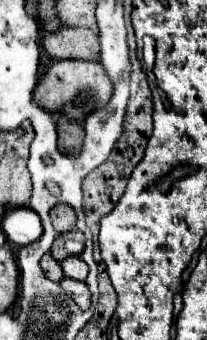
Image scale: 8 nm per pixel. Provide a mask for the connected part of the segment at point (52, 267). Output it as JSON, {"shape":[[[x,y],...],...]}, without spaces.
{"shape":[[[44,254],[40,264],[42,264],[42,270],[44,270],[44,274],[46,274],[50,280],[54,280],[54,282],[60,282],[60,278],[64,276],[64,272],[62,272],[62,268],[60,268],[60,262],[58,262],[58,260],[54,260],[50,254]]]}

